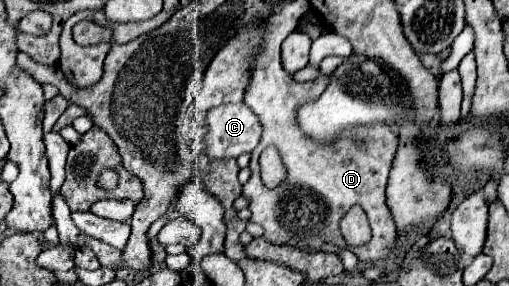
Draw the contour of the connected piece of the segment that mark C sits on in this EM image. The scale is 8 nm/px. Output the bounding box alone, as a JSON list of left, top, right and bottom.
[204,104,262,158]

